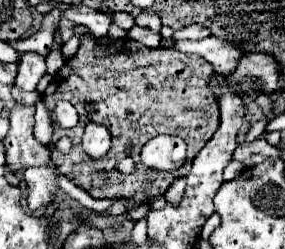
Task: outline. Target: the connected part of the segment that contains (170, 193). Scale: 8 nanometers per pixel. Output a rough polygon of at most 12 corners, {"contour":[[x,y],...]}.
{"contour":[[176,178],[166,190],[166,202],[182,198],[186,178]]}

